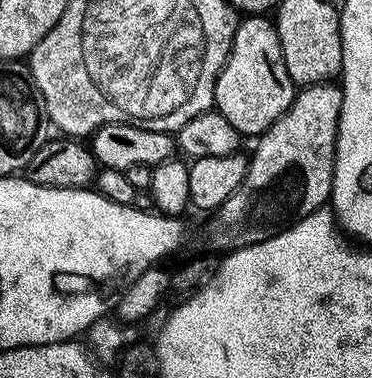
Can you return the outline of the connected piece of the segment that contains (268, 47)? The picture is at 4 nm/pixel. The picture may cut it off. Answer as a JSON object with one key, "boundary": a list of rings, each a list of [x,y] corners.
{"boundary":[[[251,18],[242,23],[241,29],[233,36],[233,44],[221,72],[217,76],[215,85],[214,109],[219,111],[233,128],[237,128],[240,135],[254,136],[269,128],[289,108],[293,91],[289,84],[289,76],[285,72],[283,49],[279,39],[280,27],[275,26],[267,18]]]}

